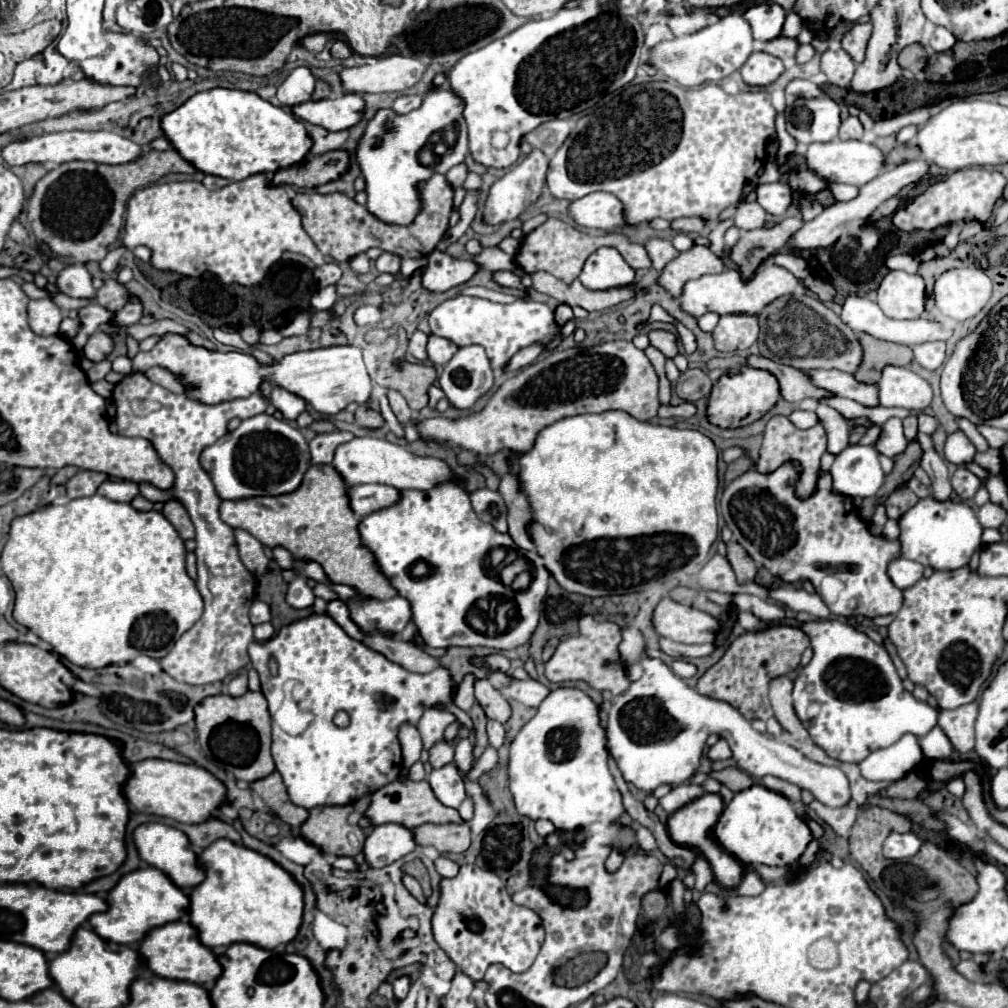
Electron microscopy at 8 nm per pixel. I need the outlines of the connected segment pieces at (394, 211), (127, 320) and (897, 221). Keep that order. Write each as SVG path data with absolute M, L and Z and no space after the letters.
M430 87L422 99L422 105L406 115L398 115L392 109L380 109L374 119L368 123L364 137L358 143L356 159L366 179L366 193L368 193L368 211L386 223L396 225L410 225L420 211L420 195L418 183L432 177L432 173L446 173L454 165L462 163L468 155L468 135L466 135L466 121L462 115L464 101L452 93L450 87Z
M132 297L130 303L126 303L120 311L116 311L114 319L112 319L112 325L116 327L128 327L132 323L138 323L142 317L142 305L136 297Z
M970 167L954 171L948 179L938 181L926 189L920 197L908 201L902 209L894 213L894 225L900 231L914 229L936 229L940 225L948 225L952 221L982 221L990 219L994 203L1002 197L1006 187L1006 177L1000 171L988 171L982 167Z

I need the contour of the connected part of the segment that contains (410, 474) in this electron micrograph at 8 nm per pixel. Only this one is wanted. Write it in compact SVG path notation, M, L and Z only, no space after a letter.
M354 437L348 443L342 443L334 451L334 469L340 473L346 485L358 483L384 483L392 485L398 491L402 489L432 489L436 483L450 481L450 467L434 457L416 457L402 445L390 443L378 437Z

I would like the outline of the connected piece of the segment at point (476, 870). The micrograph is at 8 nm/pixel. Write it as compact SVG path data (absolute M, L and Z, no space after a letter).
M462 865L458 875L452 879L440 881L440 899L432 915L432 933L440 949L456 963L456 967L466 973L472 981L480 981L486 969L494 963L508 967L512 973L524 973L536 959L542 943L544 943L544 927L542 919L528 907L516 905L508 895L502 879L492 873L484 871L476 865Z

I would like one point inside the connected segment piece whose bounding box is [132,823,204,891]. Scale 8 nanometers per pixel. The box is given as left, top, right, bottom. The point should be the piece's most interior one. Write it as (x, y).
(166, 848)

